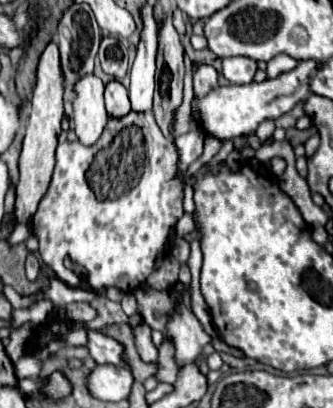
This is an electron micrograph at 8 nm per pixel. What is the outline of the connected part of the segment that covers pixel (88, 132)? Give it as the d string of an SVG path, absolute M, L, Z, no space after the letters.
M90 73L76 81L74 93L74 131L80 143L94 145L108 121L104 107L104 83L100 77Z

